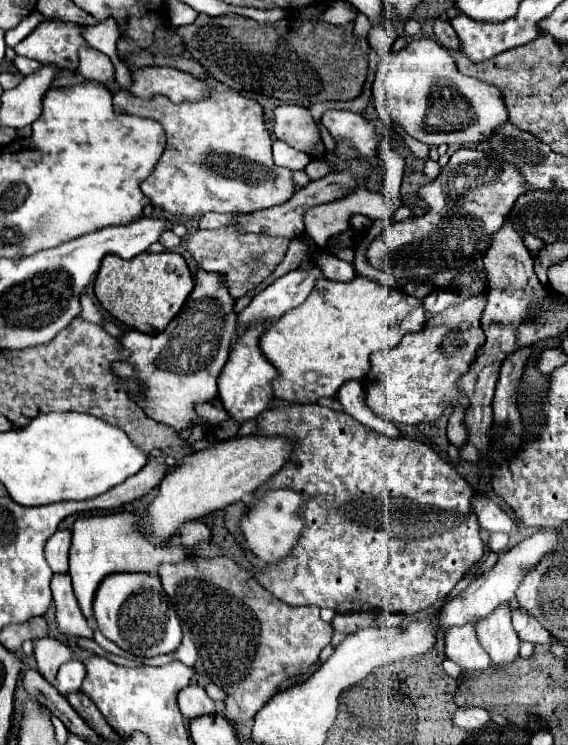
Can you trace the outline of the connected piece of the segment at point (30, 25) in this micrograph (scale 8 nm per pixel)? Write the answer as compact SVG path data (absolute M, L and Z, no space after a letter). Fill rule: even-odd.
M34 10L34 12L28 14L16 28L12 28L12 30L6 32L6 44L14 48L14 46L16 46L18 42L22 42L40 22L44 22L44 16L42 16L38 10Z

